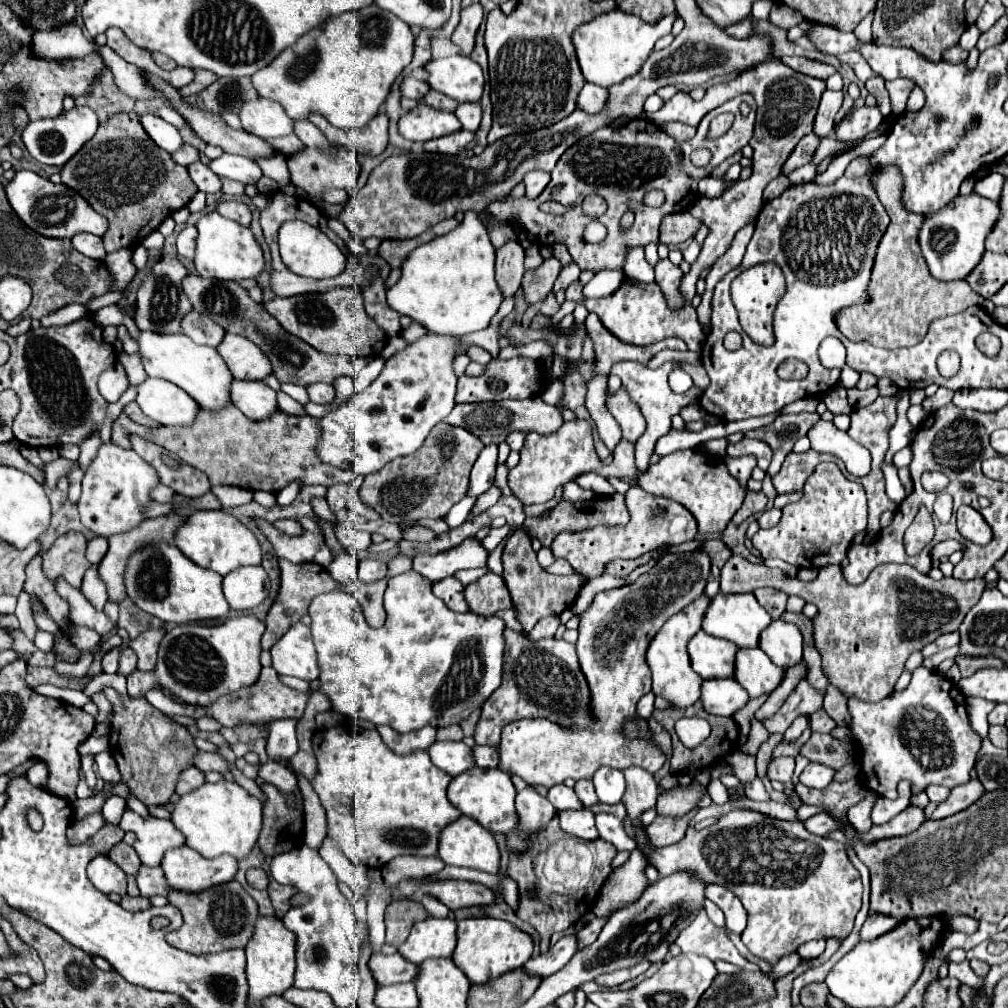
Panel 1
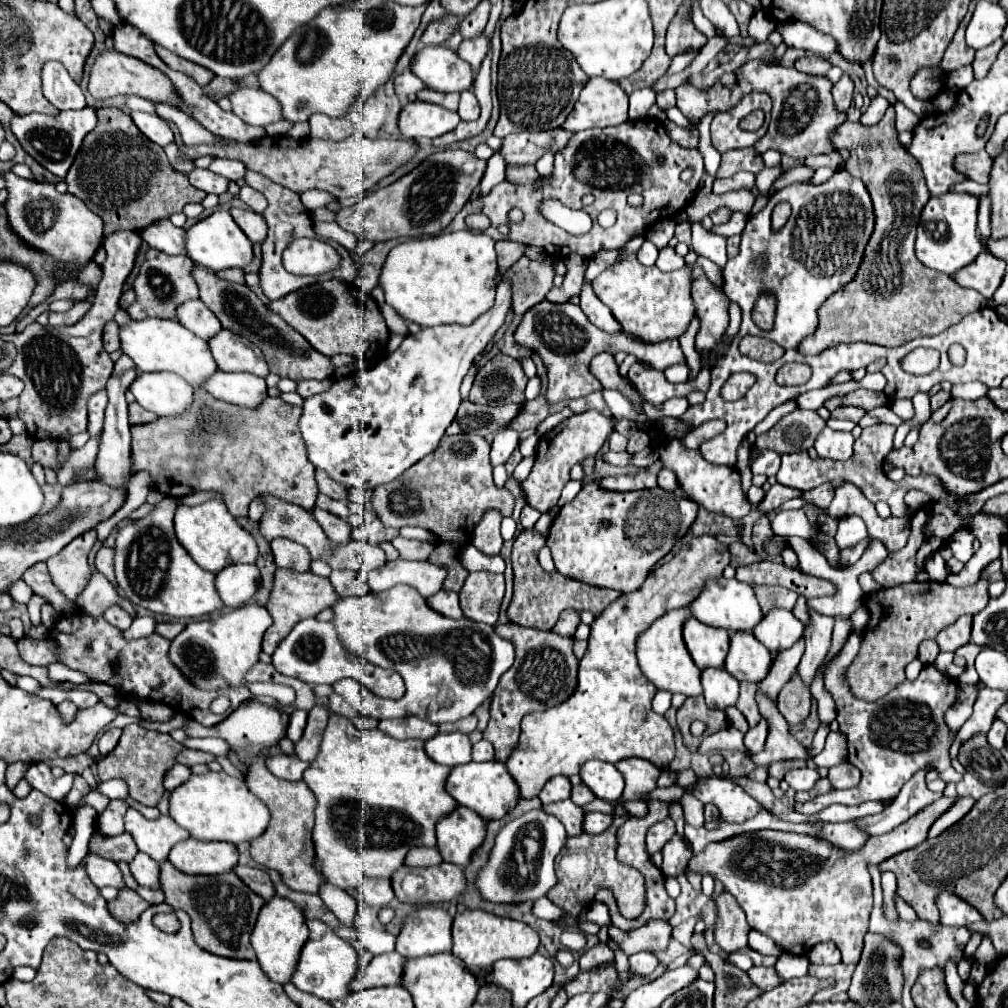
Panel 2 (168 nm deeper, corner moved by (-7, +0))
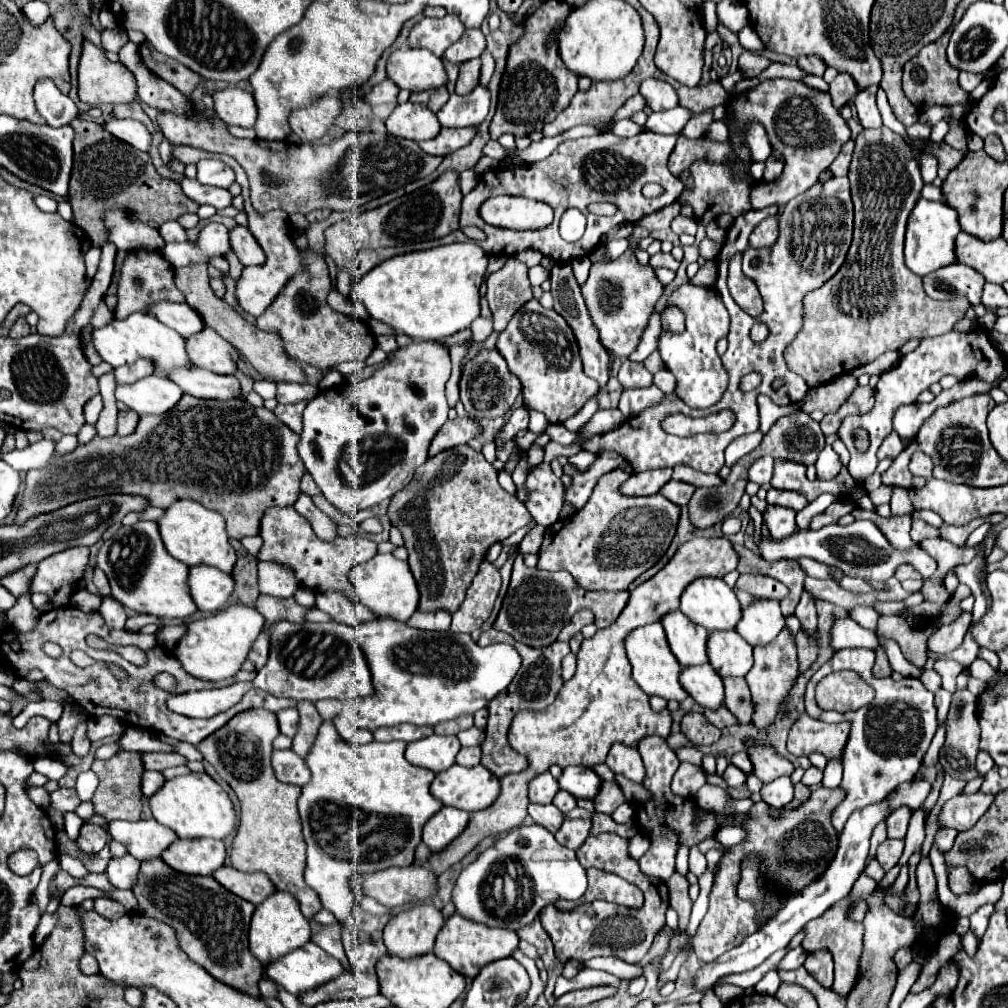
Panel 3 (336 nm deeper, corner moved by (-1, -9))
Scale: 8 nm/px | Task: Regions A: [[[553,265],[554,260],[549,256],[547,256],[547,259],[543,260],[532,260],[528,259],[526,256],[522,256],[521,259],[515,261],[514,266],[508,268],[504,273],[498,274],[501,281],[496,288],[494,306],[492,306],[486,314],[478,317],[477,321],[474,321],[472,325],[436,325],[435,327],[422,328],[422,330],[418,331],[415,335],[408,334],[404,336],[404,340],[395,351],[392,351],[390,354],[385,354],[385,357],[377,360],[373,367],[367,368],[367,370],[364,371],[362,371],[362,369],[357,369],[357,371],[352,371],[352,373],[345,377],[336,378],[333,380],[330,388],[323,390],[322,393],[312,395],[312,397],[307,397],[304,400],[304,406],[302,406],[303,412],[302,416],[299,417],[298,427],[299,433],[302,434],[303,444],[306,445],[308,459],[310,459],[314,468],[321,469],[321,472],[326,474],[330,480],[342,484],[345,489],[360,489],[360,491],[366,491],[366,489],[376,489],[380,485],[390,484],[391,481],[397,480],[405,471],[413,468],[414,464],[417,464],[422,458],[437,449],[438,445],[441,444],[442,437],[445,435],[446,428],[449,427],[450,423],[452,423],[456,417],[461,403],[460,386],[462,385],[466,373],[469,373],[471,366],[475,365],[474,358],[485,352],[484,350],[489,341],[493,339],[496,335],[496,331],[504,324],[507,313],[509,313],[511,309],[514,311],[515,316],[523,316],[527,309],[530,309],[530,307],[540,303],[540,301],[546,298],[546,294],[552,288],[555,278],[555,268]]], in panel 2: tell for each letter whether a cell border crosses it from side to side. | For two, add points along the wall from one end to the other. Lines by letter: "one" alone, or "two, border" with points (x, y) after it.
A: two, border (501, 280), (503, 279), (510, 283), (511, 308)

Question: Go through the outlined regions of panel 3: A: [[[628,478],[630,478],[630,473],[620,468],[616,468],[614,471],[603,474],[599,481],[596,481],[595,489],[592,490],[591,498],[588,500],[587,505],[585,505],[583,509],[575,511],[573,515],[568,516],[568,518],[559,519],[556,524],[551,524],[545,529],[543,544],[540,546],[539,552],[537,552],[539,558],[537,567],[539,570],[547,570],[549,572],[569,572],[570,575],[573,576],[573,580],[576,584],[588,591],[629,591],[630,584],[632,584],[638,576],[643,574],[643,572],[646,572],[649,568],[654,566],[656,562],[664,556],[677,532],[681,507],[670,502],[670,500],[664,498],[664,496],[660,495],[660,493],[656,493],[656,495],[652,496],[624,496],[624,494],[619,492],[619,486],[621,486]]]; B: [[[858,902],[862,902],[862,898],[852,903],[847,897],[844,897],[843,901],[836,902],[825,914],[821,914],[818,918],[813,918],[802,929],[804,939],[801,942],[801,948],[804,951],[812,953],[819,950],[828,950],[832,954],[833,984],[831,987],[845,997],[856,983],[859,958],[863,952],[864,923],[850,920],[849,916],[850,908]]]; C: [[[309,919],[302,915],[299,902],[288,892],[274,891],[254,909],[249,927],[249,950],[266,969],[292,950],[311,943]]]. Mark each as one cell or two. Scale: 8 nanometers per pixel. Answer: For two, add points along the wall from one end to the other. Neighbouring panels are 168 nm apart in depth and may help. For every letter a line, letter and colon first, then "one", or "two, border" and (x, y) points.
A: one
B: one
C: one

